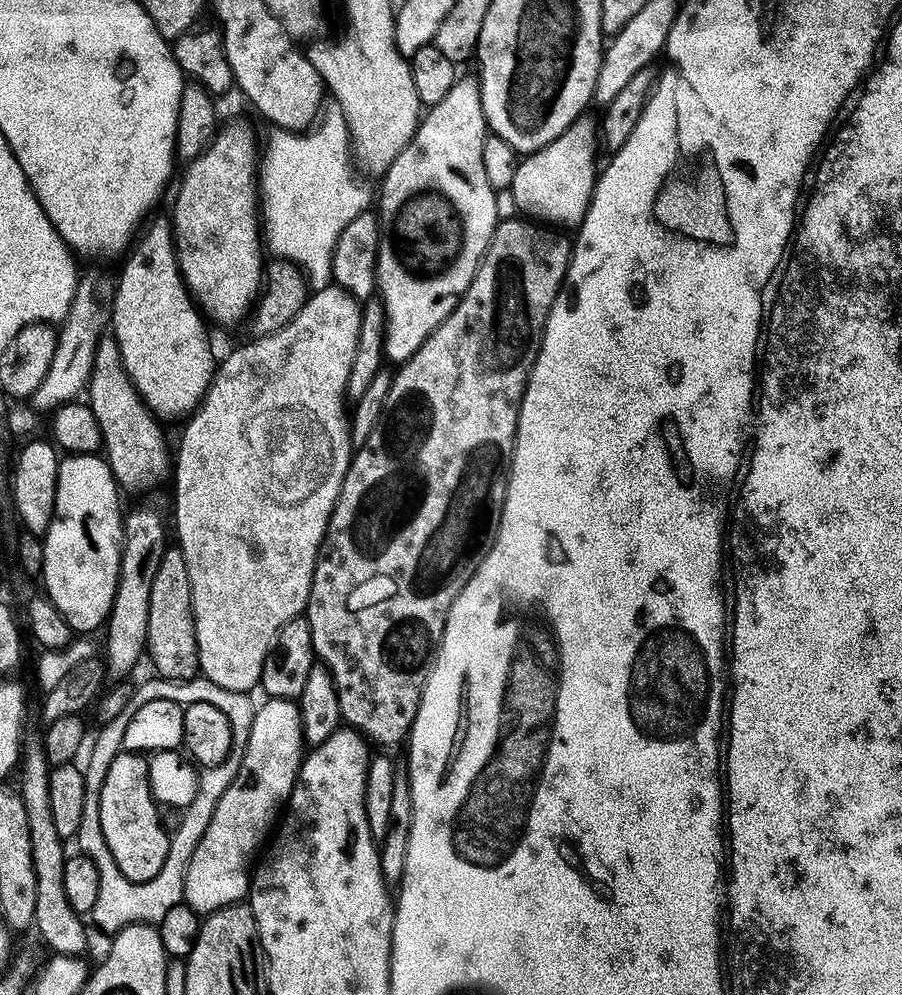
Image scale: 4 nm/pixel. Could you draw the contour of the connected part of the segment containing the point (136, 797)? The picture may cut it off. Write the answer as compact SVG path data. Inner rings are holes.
M121 750L110 764L99 790L99 825L119 872L132 884L157 876L165 865L171 835L165 830L149 784L149 761L137 751Z

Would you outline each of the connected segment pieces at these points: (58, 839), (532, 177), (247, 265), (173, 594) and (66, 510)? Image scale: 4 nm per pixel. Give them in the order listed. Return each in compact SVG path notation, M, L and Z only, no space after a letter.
M25 739L22 744L20 762L18 765L18 777L20 776L18 791L22 802L26 806L26 818L30 822L30 848L31 853L34 854L34 878L38 881L38 899L34 902L34 928L35 931L40 931L41 938L52 947L51 951L53 953L61 956L83 957L85 955L84 951L88 948L88 936L84 933L83 922L80 921L83 920L81 913L75 912L66 898L66 885L64 884L62 875L66 859L66 851L64 852L66 840L65 837L58 834L58 830L54 827L54 814L50 814L49 771L50 765L44 753L43 739Z
M582 114L569 126L554 142L542 146L537 152L529 152L517 163L514 182L510 191L513 194L517 209L525 217L536 222L547 222L552 226L565 224L566 227L575 229L584 219L586 210L592 201L592 192L596 188L598 179L598 164L596 168L596 144L598 148L598 124L591 120L588 114Z
M232 120L223 128L224 125L213 135L211 144L200 155L187 161L185 168L188 169L185 170L184 177L180 180L180 189L176 192L176 201L172 204L170 223L172 225L172 238L176 247L176 262L180 267L180 276L183 278L184 285L188 288L193 301L211 323L213 320L216 324L236 324L243 316L245 319L249 315L250 309L258 299L264 278L266 256L262 251L262 220L258 215L258 144L256 148L256 132L244 120Z
M179 545L165 547L159 560L158 571L150 586L150 611L147 623L146 654L157 677L165 680L184 681L199 675L200 659L197 654L197 634L192 610L192 591L185 556Z
M68 454L61 459L56 487L56 509L48 531L44 533L43 591L66 618L73 633L92 632L108 619L118 586L120 546L124 543L124 521L120 512L121 489L112 476L105 457L100 454Z

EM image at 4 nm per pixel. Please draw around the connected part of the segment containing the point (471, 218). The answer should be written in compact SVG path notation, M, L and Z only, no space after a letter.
M461 75L450 90L450 94L446 94L446 98L442 98L442 102L431 105L427 109L426 115L416 127L416 133L412 135L411 142L404 147L402 154L398 154L398 158L394 158L390 170L385 172L379 181L379 184L381 183L380 192L378 188L380 241L378 242L378 258L376 259L376 286L378 298L384 304L384 354L389 361L403 362L411 358L418 350L418 346L422 346L424 339L456 309L458 302L466 294L466 290L478 270L484 251L488 248L488 243L492 240L492 235L498 223L495 214L495 198L498 192L497 189L490 186L490 182L486 182L486 170L482 166L482 142L485 135L486 125L482 102L480 101L479 79L475 75Z

